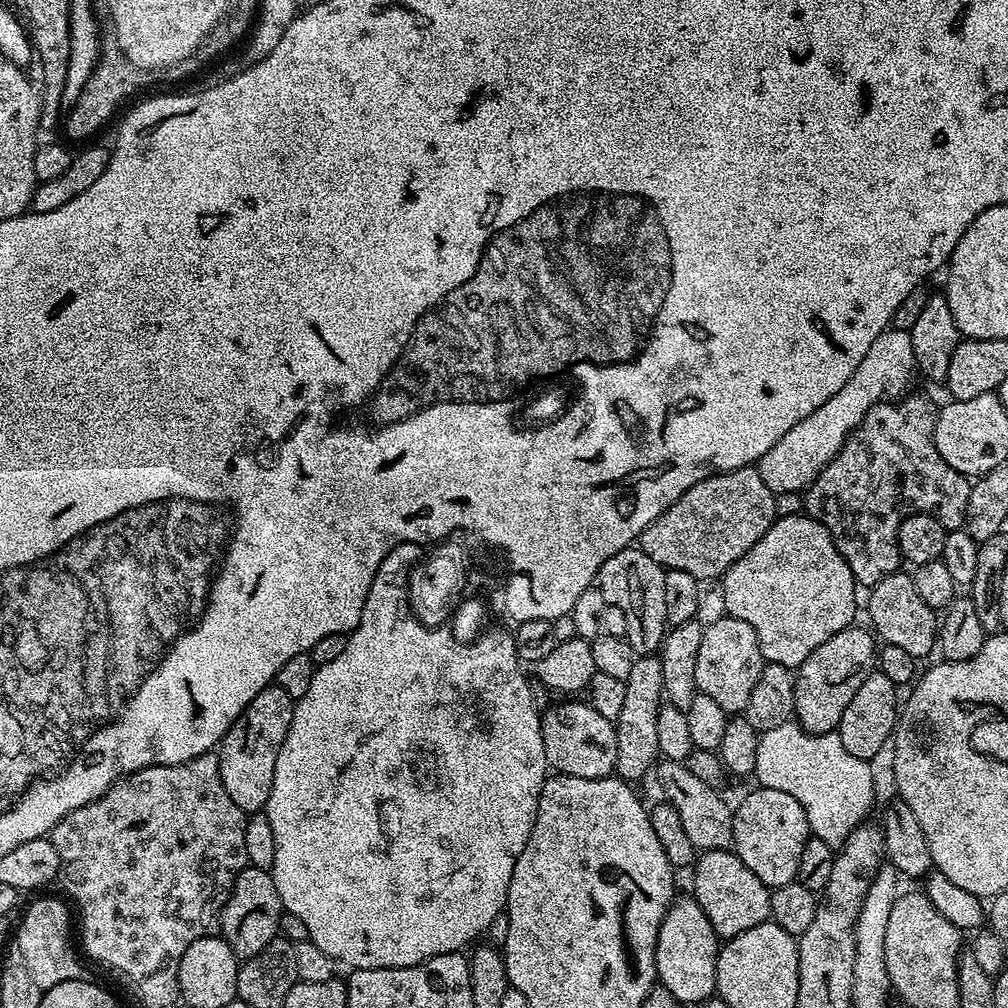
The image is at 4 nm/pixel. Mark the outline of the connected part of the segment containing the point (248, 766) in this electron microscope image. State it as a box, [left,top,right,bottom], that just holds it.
[218,687,293,814]

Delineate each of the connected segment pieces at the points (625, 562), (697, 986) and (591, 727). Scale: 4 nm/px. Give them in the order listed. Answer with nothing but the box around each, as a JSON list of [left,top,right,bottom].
[[598,546,669,656],[656,898,721,1006],[540,698,618,778]]

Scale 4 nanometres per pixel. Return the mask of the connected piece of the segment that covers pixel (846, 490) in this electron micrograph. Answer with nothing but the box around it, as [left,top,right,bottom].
[802,394,972,590]

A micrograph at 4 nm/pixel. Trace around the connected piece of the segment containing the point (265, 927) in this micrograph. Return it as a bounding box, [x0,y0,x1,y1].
[218,866,282,961]

